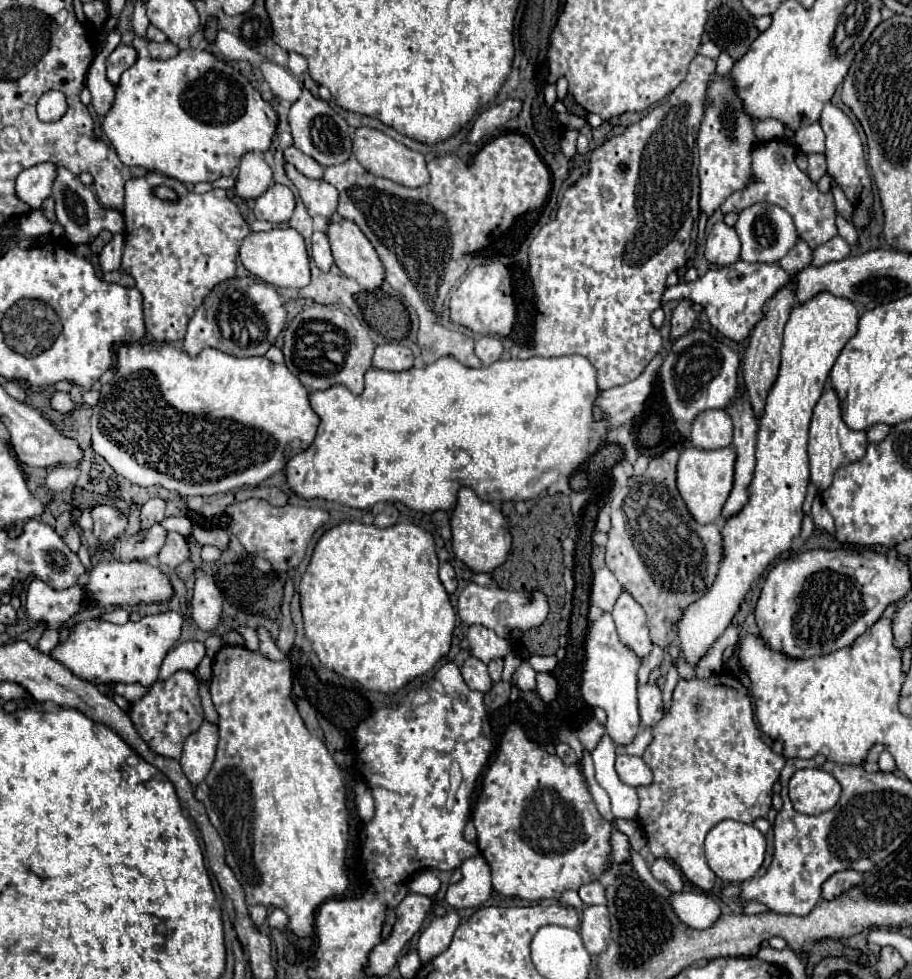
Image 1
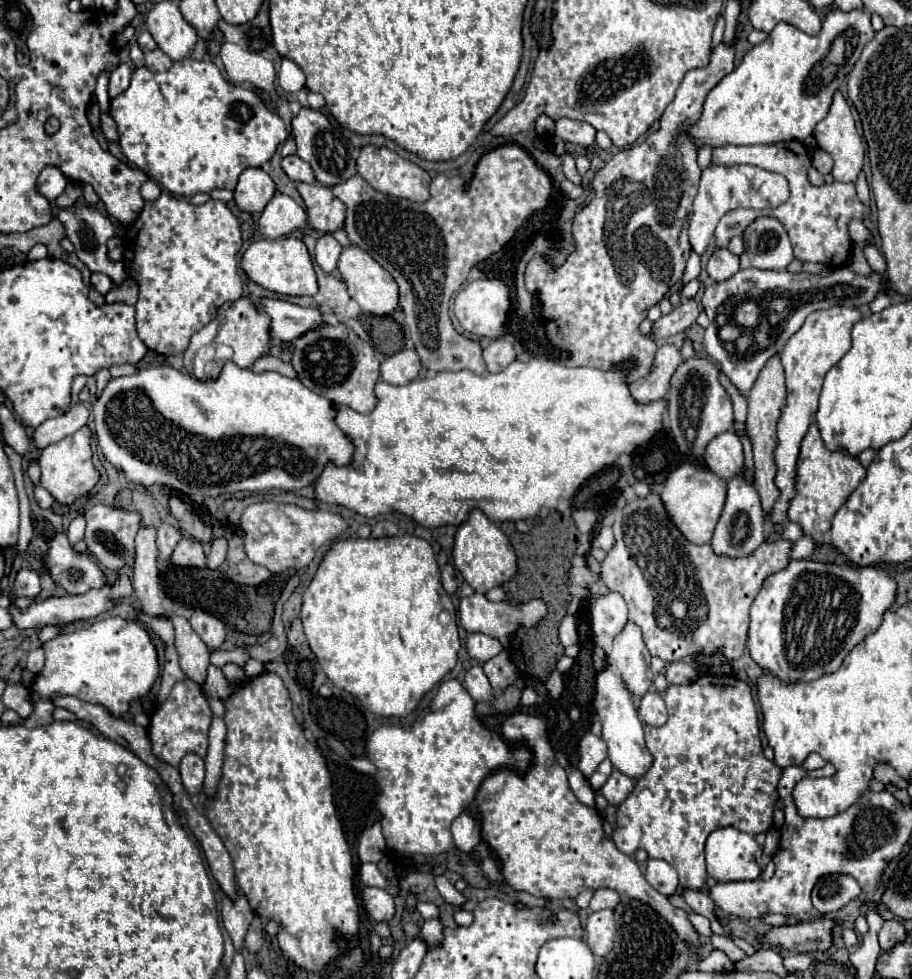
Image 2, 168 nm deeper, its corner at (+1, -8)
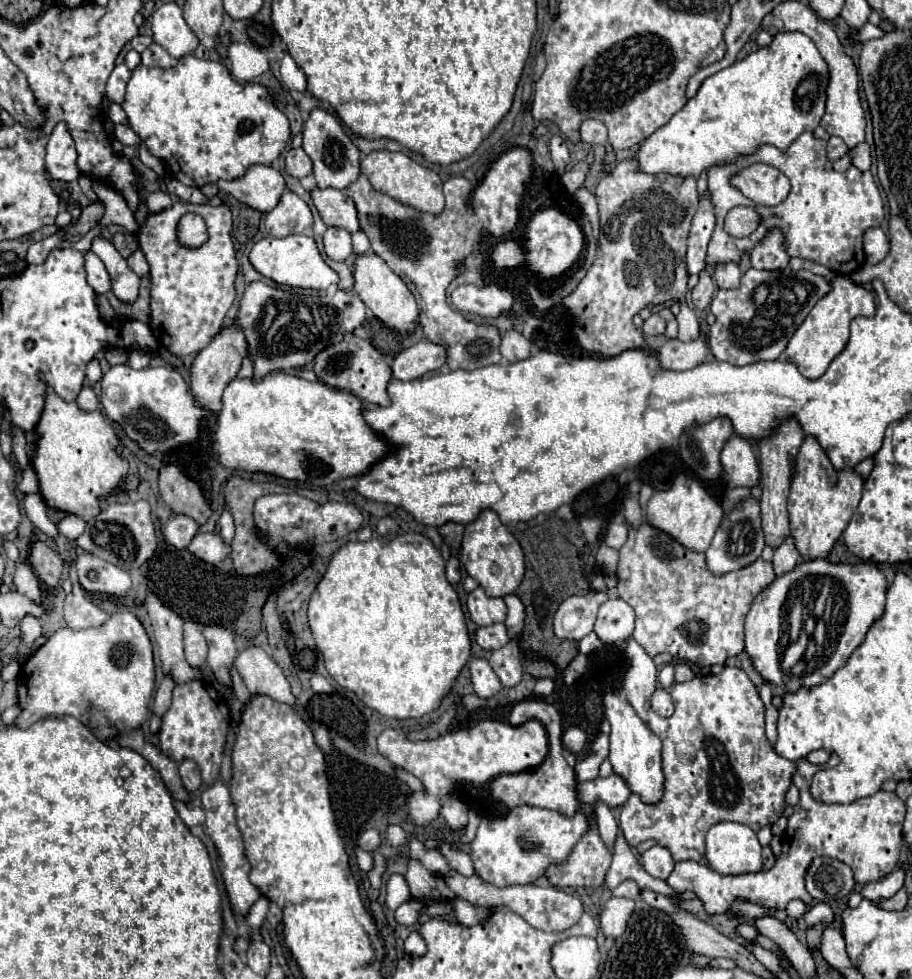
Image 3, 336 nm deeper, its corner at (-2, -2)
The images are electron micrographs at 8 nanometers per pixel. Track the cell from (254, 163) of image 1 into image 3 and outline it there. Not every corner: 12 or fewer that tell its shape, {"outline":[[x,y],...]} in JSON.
{"outline":[[264,164],[218,186],[260,212],[286,190],[282,174]]}

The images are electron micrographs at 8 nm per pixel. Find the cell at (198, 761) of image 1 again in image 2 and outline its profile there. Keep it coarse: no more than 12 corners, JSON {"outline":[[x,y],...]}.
{"outline":[[197,754],[181,760],[179,772],[185,790],[199,794],[205,762]]}

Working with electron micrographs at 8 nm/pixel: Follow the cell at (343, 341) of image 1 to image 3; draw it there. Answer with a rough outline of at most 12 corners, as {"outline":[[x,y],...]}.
{"outline":[[346,334],[314,356],[330,388],[388,406],[386,356]]}

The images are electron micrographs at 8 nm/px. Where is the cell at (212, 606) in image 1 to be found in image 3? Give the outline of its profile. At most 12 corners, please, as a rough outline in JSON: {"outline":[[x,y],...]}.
{"outline":[[204,626],[208,666],[230,684],[228,670],[236,658],[234,632]]}

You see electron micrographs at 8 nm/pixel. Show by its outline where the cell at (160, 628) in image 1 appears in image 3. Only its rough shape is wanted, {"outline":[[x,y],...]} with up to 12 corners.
{"outline":[[130,612],[60,628],[18,674],[16,726],[138,728],[154,692]]}

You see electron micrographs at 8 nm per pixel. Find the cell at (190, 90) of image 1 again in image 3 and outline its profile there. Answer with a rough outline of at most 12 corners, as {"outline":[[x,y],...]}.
{"outline":[[182,56],[122,108],[194,188],[272,164],[288,118],[262,84]]}

